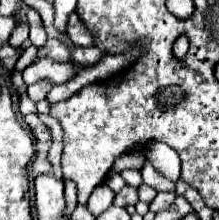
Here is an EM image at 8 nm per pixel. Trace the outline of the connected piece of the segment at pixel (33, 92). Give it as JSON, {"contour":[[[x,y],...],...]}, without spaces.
{"contour":[[[39,81],[28,86],[27,94],[34,102],[38,102],[46,98],[51,88],[50,81]]]}

